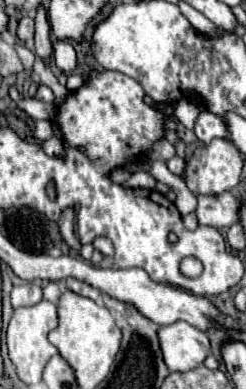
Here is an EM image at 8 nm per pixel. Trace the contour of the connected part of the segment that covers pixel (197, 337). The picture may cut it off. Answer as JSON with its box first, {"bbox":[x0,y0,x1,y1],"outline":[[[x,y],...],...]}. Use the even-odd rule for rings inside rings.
{"bbox":[159,321,211,371],"outline":[[[185,321],[161,327],[159,341],[169,371],[191,371],[199,367],[211,351],[207,335]]]}

